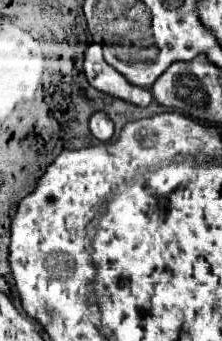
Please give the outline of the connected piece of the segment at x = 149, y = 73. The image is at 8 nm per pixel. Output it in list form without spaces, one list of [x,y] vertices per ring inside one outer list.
[[[107,54],[107,64],[111,64],[119,74],[123,74],[129,84],[135,84],[135,86],[141,86],[141,88],[147,88],[151,90],[153,88],[153,82],[171,66],[171,62],[167,62],[167,58],[159,58],[157,62],[135,62],[135,64],[125,64],[125,62],[119,62],[117,58],[113,58],[111,54]]]

